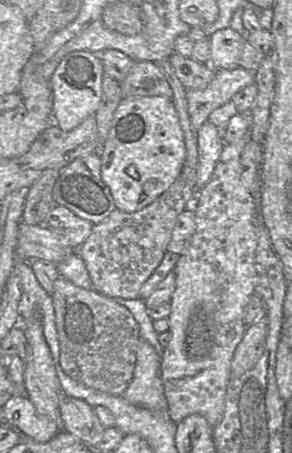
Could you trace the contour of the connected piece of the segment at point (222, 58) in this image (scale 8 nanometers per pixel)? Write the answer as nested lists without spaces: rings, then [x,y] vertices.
[[[231,27],[222,29],[209,37],[211,46],[210,66],[214,69],[235,69],[240,67],[245,35]]]

